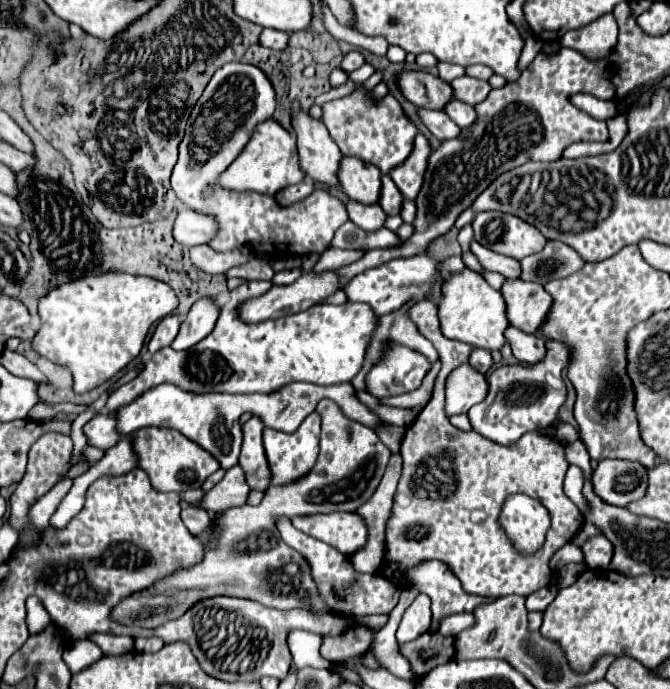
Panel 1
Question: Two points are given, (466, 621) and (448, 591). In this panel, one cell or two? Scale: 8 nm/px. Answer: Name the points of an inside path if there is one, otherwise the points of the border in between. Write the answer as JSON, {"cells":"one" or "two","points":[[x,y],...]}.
{"cells":"two","points":[[438,630],[440,620],[443,617],[464,612],[473,614]]}

